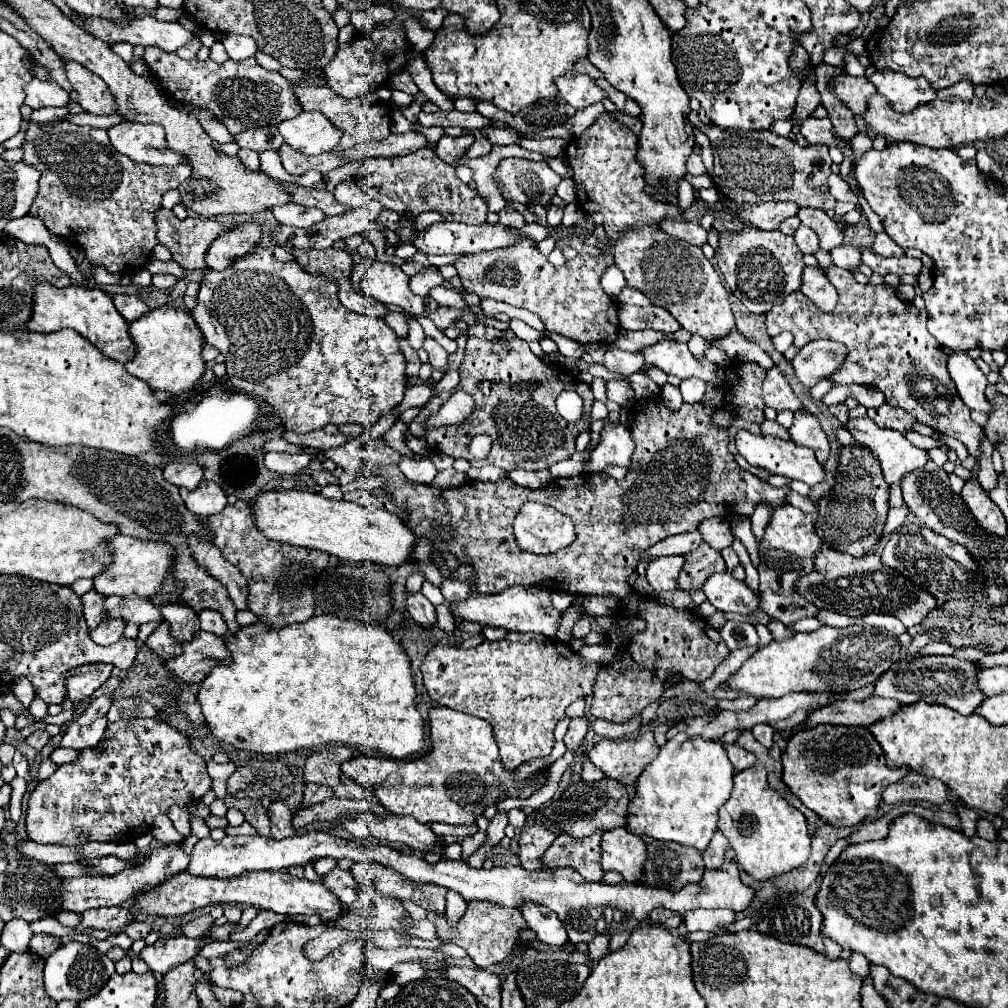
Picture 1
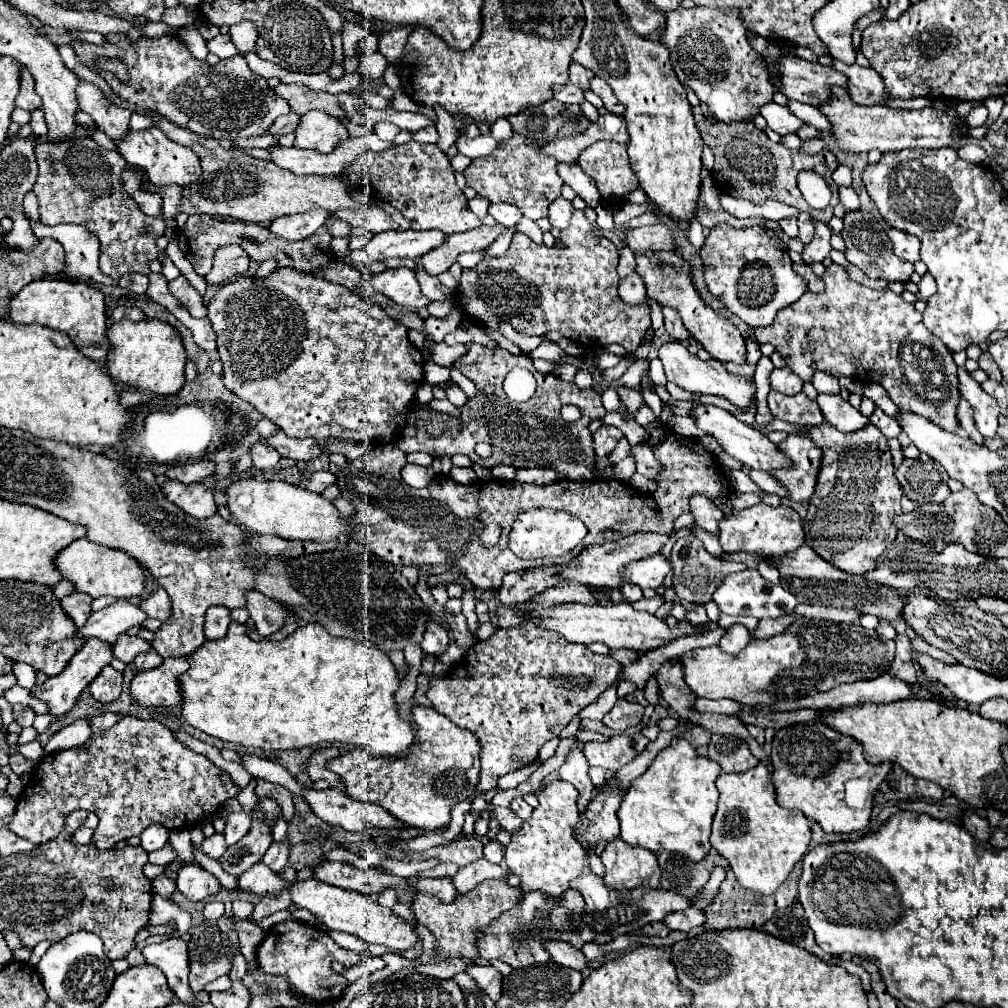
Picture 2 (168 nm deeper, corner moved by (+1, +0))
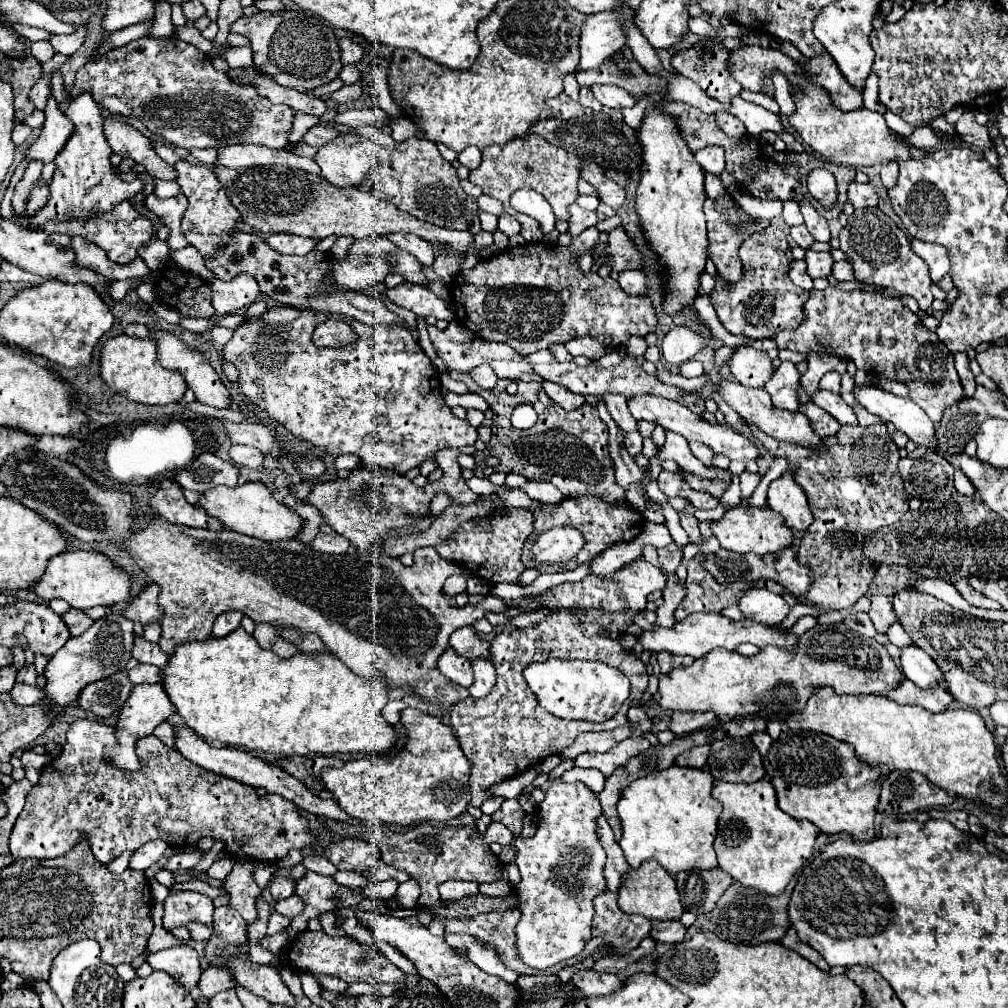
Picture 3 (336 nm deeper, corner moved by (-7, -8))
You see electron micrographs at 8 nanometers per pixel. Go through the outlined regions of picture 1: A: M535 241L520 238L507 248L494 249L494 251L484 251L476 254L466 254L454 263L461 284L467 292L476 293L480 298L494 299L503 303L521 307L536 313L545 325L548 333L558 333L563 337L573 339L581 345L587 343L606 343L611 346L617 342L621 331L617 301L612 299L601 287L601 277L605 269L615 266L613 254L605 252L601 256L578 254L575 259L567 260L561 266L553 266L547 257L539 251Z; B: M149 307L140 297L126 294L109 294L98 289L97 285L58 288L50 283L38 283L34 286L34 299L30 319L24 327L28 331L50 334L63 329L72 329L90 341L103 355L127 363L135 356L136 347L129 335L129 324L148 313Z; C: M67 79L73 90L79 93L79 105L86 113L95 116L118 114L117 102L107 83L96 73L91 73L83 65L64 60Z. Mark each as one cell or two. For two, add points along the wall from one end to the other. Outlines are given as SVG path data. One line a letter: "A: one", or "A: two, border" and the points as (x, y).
A: one
B: two, border (112, 296), (114, 308), (129, 323)
C: one

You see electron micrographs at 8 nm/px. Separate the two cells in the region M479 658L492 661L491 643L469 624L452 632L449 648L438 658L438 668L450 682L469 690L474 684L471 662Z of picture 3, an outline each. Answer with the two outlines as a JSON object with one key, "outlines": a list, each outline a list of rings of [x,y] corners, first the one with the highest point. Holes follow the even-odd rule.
{"outlines":[[[[472,624],[452,632],[449,638],[449,648],[469,662],[479,658],[483,661],[492,661],[491,643],[488,637],[479,636]]],[[[451,648],[446,649],[438,658],[438,668],[442,675],[446,676],[450,682],[469,690],[474,684],[474,673],[471,662],[461,655],[455,654]]]]}

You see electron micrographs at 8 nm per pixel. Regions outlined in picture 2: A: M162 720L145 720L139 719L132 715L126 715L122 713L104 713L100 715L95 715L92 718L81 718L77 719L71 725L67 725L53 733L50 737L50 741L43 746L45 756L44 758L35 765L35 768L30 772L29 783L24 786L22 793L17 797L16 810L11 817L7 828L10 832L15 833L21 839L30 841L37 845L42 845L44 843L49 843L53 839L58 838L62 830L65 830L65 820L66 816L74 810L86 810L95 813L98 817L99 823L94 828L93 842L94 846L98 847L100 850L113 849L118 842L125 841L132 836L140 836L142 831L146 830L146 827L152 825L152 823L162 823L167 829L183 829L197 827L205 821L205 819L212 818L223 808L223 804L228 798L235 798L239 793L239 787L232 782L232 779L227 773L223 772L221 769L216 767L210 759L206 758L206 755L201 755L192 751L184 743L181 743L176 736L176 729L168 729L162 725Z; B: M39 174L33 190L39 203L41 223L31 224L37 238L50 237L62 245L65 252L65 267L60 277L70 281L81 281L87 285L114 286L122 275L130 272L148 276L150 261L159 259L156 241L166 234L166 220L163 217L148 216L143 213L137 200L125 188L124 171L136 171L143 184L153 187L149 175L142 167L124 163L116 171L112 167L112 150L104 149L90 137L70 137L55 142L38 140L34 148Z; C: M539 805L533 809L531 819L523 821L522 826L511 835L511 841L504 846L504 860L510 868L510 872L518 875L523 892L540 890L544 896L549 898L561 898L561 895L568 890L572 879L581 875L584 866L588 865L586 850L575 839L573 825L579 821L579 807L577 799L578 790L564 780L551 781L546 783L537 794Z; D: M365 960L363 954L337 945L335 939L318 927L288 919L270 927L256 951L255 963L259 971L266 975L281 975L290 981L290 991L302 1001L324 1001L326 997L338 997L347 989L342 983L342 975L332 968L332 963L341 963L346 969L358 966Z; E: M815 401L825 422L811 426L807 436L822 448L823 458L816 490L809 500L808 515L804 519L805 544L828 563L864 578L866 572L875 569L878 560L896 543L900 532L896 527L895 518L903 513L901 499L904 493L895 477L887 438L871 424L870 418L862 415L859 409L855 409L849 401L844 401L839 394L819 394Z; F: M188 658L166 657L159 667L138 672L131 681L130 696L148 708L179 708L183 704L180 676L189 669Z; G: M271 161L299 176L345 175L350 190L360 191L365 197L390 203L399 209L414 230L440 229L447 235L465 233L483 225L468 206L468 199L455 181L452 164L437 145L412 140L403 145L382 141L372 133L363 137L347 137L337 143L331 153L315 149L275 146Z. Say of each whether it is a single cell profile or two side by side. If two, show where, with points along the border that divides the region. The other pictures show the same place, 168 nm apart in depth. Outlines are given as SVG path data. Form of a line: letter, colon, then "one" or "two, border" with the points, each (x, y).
A: two, border (89, 718), (91, 734), (84, 744), (45, 754)
B: two, border (41, 223), (81, 224), (97, 239), (100, 248), (99, 268), (117, 280)
C: one
D: one
E: two, border (824, 422), (827, 422), (843, 433), (852, 433), (870, 424)
F: one
G: two, border (395, 146), (385, 150), (367, 150), (360, 154), (343, 173)

